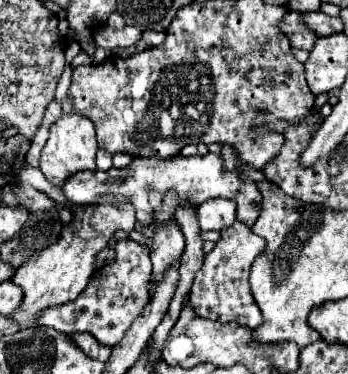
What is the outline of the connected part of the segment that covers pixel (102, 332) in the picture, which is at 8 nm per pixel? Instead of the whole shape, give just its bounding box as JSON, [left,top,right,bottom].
[38,240,152,348]

